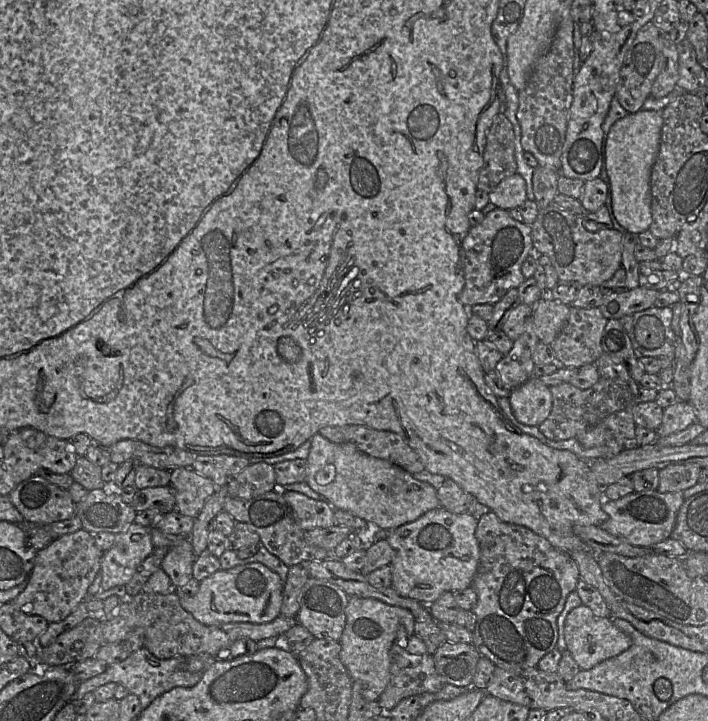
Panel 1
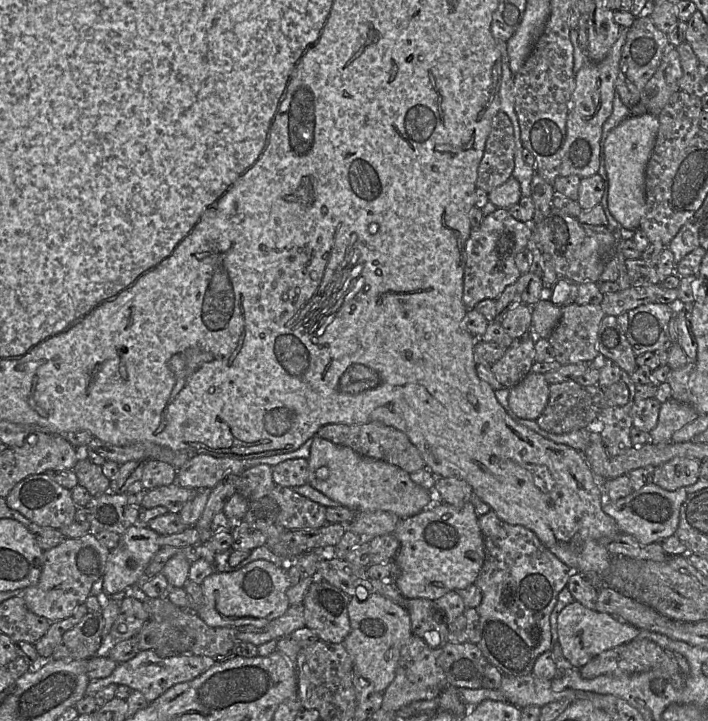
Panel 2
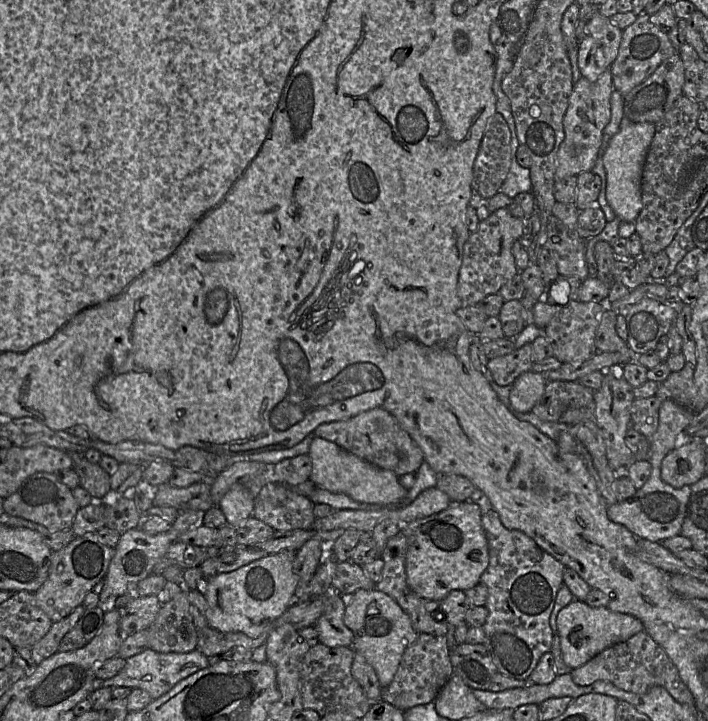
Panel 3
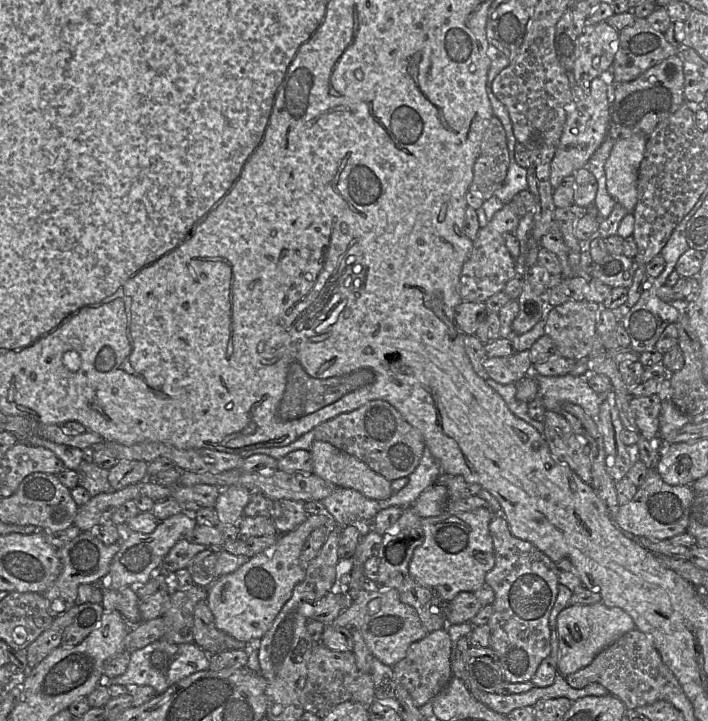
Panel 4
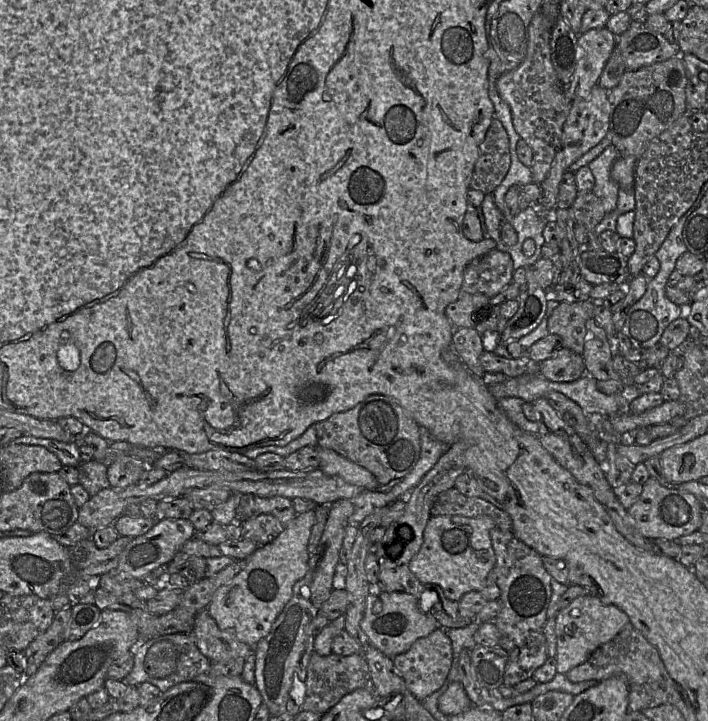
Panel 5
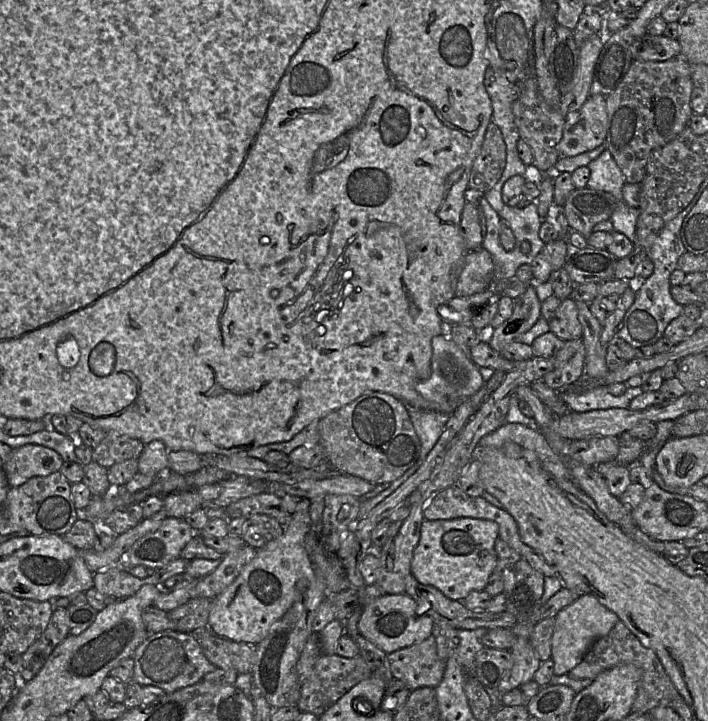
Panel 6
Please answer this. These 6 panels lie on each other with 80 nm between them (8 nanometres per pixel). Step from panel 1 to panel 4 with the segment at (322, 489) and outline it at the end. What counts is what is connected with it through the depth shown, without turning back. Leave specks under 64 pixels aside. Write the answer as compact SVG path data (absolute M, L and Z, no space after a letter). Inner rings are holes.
M323 441L312 443L312 473L336 487L357 490L374 500L384 500L394 493L391 482L367 464Z

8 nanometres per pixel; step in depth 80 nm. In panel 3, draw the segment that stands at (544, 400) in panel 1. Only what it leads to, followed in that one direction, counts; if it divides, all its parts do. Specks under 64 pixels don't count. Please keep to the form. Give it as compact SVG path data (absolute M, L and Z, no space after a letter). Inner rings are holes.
M528 371L521 374L512 384L510 403L521 413L531 412L542 398L548 380L542 373Z

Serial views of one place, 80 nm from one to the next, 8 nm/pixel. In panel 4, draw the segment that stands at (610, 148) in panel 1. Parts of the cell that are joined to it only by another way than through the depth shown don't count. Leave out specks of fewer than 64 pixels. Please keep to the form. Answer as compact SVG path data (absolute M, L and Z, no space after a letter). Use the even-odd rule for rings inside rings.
M634 134L628 138L617 139L604 165L609 195L630 213L638 200L638 171L648 137Z

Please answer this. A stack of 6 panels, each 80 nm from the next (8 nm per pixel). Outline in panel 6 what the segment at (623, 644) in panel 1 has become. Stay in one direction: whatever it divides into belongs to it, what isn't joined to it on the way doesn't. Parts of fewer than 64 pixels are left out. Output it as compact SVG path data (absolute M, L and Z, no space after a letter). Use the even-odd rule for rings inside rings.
M591 594L579 596L555 616L554 632L551 639L551 659L554 675L568 674L583 659L593 643L607 635L620 620L619 617Z

